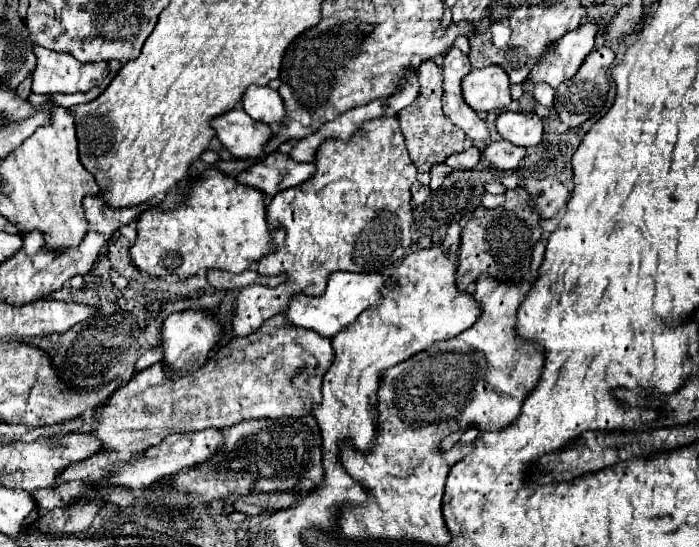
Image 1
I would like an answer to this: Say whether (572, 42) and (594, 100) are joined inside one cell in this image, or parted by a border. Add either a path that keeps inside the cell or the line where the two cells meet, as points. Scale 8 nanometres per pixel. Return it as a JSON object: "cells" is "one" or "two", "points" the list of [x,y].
{"cells":"two","points":[[555,89],[559,88],[559,85],[566,80],[571,80],[572,76],[579,72],[580,66],[584,63],[584,58],[594,48]]}

